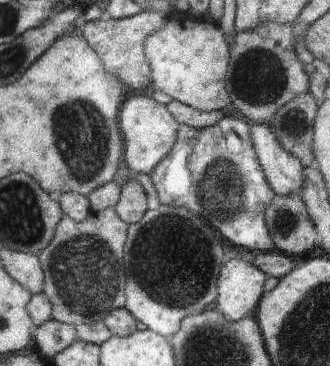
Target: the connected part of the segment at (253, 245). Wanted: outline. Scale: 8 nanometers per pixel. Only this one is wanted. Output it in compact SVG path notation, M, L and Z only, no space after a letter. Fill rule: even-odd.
M224 116L218 124L202 129L179 124L176 143L151 176L162 204L184 207L200 215L216 225L233 248L262 253L275 250L267 224L267 207L275 199L275 190L264 173L251 125L245 118Z

